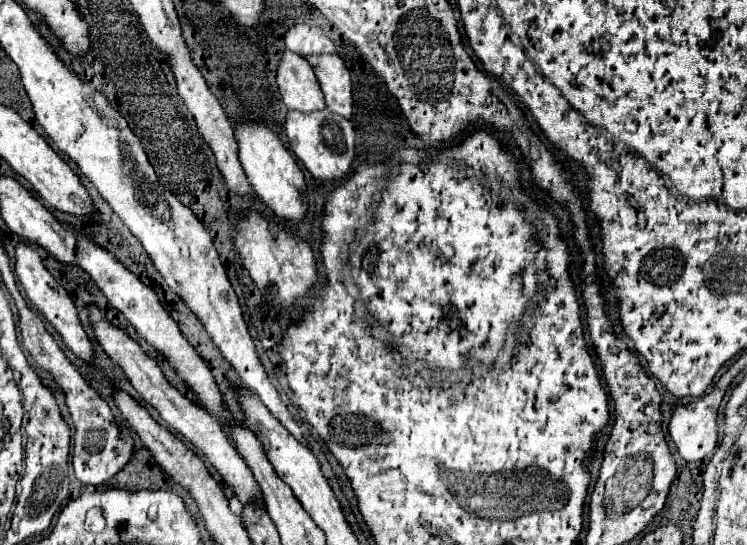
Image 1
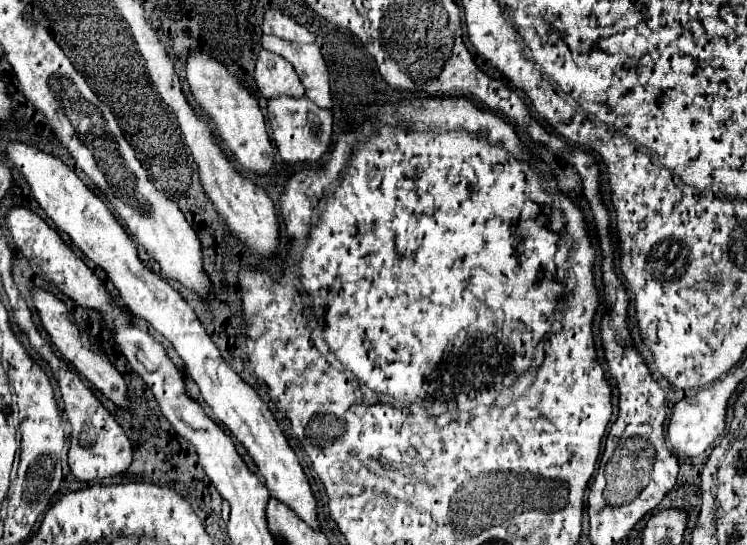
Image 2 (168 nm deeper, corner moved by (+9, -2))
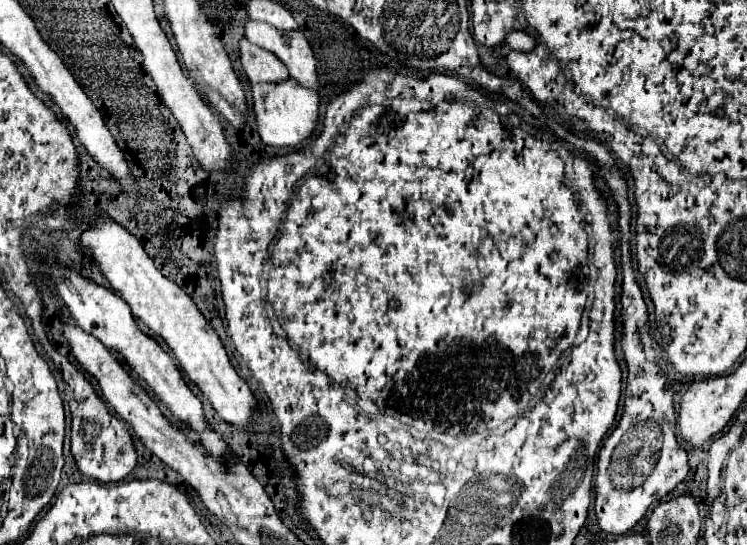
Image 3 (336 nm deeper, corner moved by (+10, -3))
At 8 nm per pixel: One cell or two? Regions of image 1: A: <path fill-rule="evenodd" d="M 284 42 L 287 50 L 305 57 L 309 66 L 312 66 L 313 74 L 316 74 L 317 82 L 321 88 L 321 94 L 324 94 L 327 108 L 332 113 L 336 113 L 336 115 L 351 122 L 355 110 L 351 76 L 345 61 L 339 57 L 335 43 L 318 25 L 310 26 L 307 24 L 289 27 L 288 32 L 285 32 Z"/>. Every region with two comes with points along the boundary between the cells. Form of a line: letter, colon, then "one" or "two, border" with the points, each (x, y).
A: two, border (337, 53), (308, 54), (305, 57)

